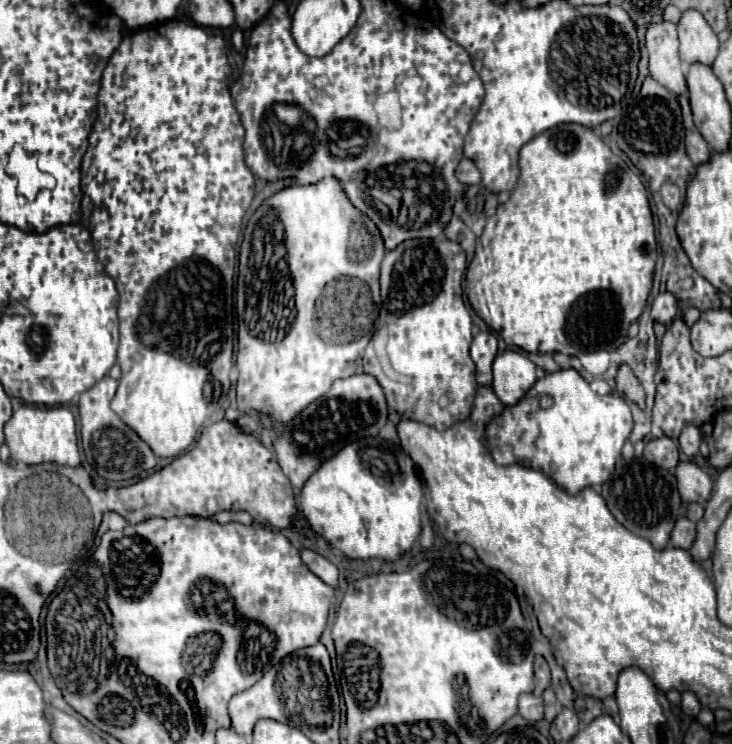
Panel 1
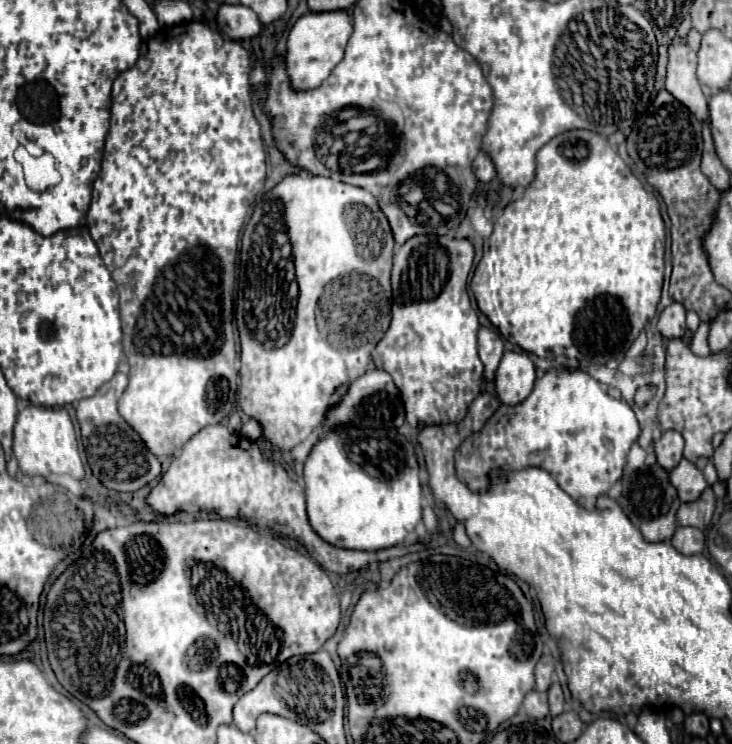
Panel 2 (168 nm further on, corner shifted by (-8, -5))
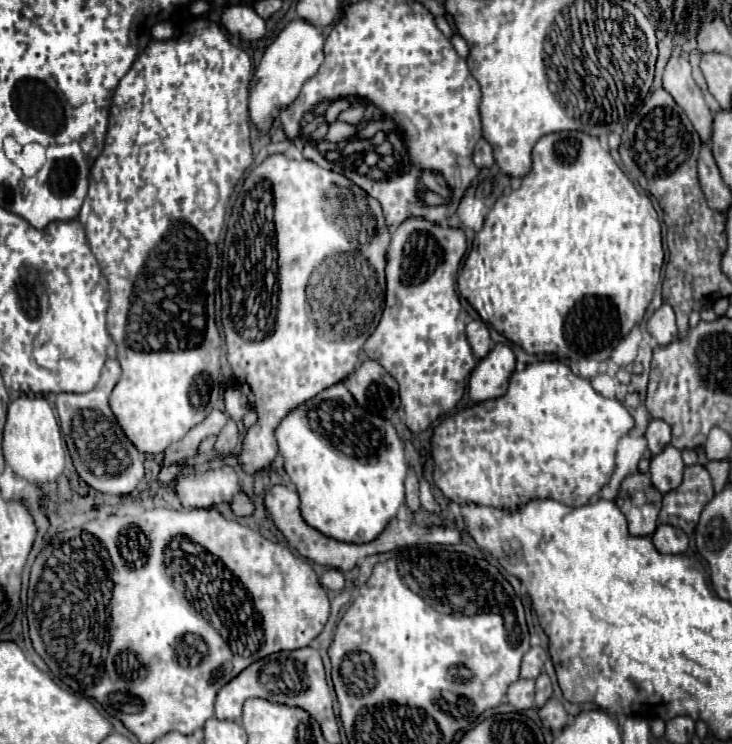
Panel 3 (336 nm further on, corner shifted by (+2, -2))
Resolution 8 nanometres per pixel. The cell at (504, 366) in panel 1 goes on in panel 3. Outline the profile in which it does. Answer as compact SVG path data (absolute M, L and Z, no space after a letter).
M498 343L486 359L482 359L472 375L470 375L470 399L472 401L486 401L486 399L498 399L508 391L510 377L516 367L516 357L508 345Z

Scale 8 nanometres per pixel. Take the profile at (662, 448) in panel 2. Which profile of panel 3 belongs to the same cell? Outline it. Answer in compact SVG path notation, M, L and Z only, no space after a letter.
M652 419L650 425L648 425L648 431L646 431L646 439L648 439L648 449L652 455L658 455L662 453L662 449L670 443L670 425L664 423L664 421L658 421L658 419Z

